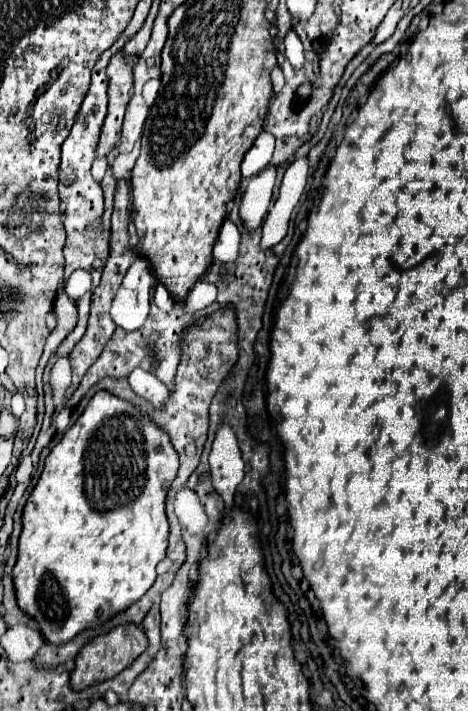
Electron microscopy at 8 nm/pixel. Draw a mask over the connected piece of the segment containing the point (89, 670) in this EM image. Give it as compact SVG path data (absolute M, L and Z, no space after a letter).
M117 625L107 635L99 635L91 639L83 649L79 651L75 659L75 669L71 673L71 687L75 691L81 691L93 683L105 681L121 673L125 667L129 667L143 651L147 649L147 635L143 633L141 625Z

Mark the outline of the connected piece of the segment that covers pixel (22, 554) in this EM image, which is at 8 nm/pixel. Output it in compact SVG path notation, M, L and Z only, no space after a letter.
M97 391L91 397L83 415L63 435L63 439L51 449L51 453L45 459L45 467L41 471L41 477L39 477L35 489L31 491L31 495L25 503L25 509L23 509L23 533L19 537L19 557L17 557L17 565L13 569L17 605L27 615L31 615L39 621L39 629L41 629L45 641L53 643L53 645L67 643L79 631L83 631L87 627L95 627L95 625L107 621L109 617L113 617L115 613L127 609L135 601L139 601L145 595L145 591L153 585L153 581L157 577L155 567L165 557L165 549L167 549L169 523L165 517L165 497L167 497L167 489L171 487L171 483L175 479L177 463L179 463L179 453L175 453L175 447L171 445L171 439L167 437L167 433L163 433L163 429L159 429L155 425L155 421L143 419L141 411L133 403L119 399L117 395L113 395L109 391Z

